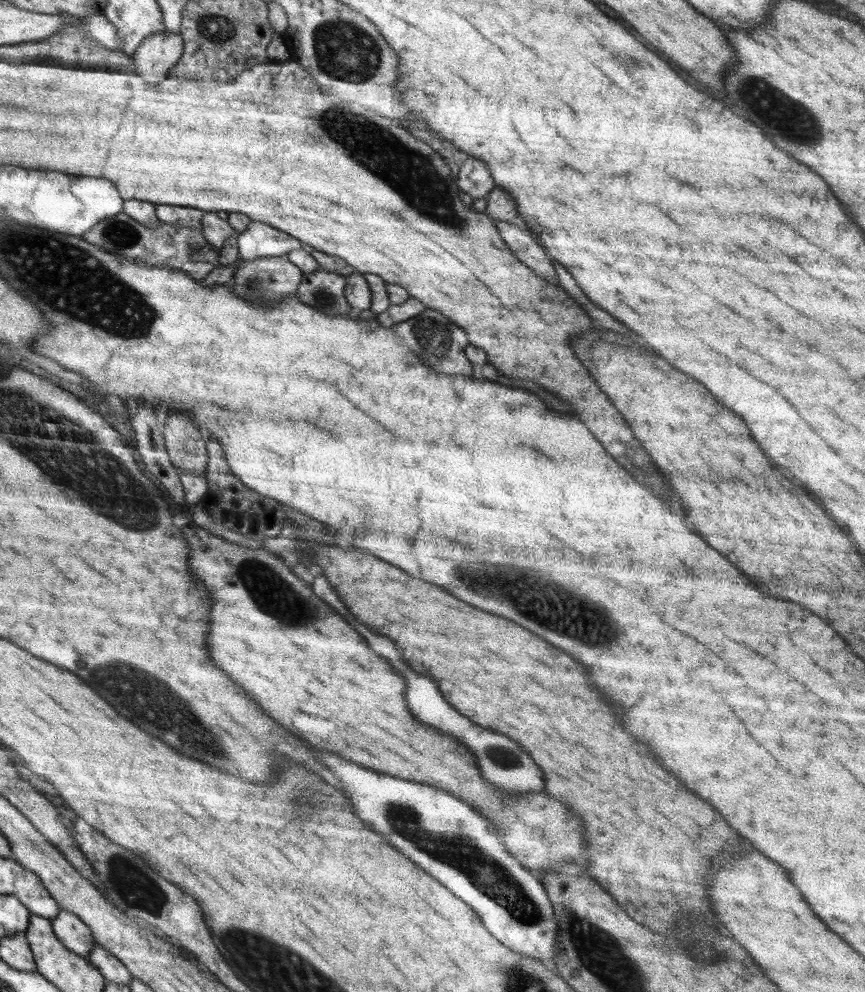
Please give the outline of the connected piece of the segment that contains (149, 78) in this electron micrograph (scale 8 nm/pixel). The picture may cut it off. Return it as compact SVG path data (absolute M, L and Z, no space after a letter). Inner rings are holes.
M165 28L146 37L134 51L134 71L150 85L166 79L170 69L180 60L183 46L182 35Z

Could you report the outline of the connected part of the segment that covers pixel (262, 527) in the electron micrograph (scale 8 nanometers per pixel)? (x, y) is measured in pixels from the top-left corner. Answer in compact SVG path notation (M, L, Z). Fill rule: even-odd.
M206 438L206 448L208 453L207 471L204 473L208 480L208 491L199 501L208 513L215 519L214 524L220 524L232 532L238 532L246 538L252 540L272 539L280 534L284 522L287 520L283 510L283 504L242 484L232 474L230 466L224 462L224 452L220 450L218 442Z

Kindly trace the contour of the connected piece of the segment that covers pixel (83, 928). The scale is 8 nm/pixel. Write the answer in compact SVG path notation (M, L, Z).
M61 909L58 916L51 919L51 924L55 934L68 950L80 956L89 956L96 945L95 940L90 928L80 920L78 915Z

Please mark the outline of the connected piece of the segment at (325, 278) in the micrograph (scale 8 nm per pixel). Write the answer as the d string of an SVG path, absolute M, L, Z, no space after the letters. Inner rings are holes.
M332 272L303 273L302 282L298 284L298 299L328 315L353 315L355 309L344 296L346 281L347 277Z

